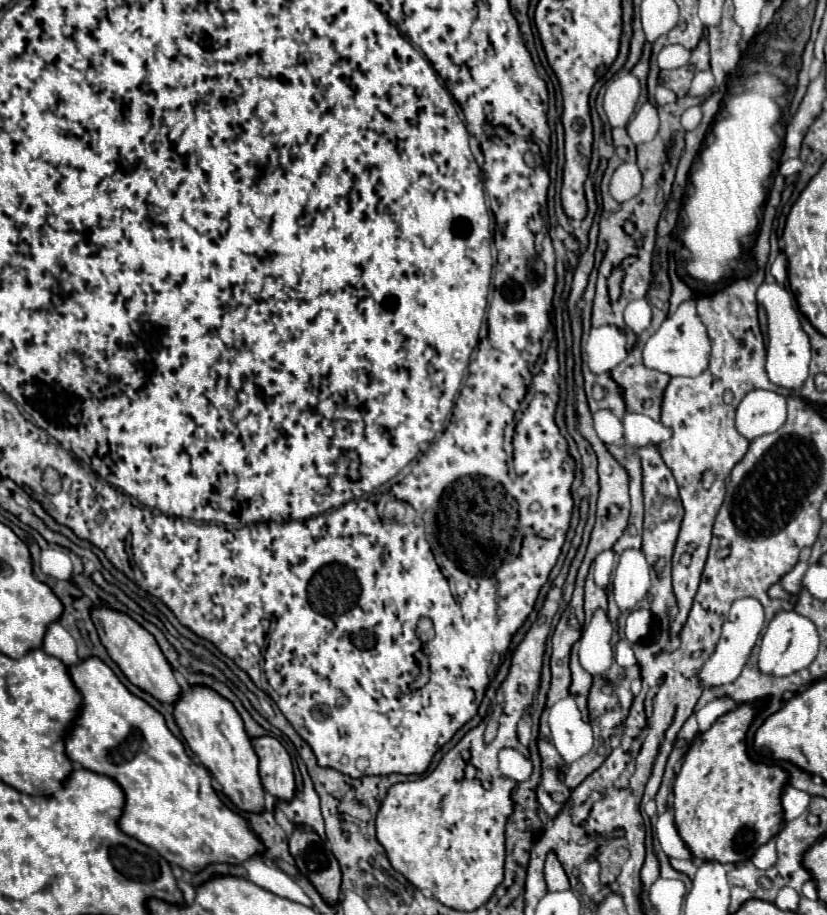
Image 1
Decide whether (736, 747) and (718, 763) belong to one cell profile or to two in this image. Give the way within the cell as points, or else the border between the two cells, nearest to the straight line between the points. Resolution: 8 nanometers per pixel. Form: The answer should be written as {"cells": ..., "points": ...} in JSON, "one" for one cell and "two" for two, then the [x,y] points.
{"cells":"one","points":[[729,757]]}

